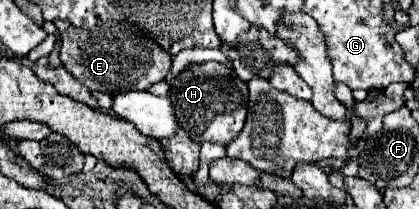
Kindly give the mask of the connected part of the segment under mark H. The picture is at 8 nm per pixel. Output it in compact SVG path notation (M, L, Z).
M216 61L186 67L170 83L170 103L178 117L178 125L190 133L196 143L212 141L228 145L244 127L248 85L236 77L232 67Z

